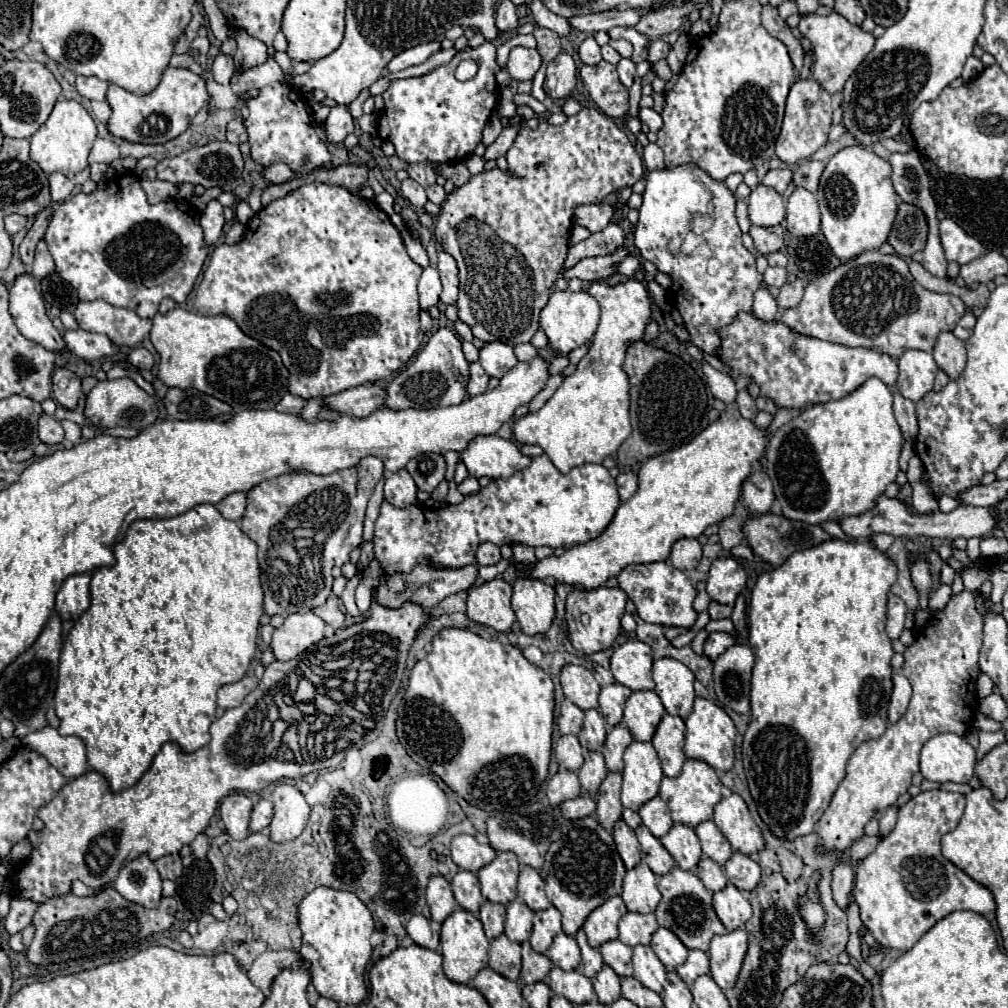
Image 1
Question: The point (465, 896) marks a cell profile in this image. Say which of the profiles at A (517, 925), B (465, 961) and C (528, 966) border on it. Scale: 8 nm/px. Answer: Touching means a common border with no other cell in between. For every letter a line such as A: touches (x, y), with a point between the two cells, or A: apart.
A: apart
B: touches (466, 910)
C: apart

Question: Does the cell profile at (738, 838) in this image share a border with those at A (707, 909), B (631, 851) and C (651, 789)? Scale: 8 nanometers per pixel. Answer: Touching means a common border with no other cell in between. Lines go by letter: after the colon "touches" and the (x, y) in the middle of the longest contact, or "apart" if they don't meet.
A: apart
B: apart
C: apart

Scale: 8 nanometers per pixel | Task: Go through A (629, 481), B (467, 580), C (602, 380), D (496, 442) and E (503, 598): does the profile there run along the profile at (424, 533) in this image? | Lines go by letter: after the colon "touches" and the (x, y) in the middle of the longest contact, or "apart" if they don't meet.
A: touches (617, 490)
B: touches (430, 568)
C: touches (571, 468)
D: touches (514, 473)
E: apart

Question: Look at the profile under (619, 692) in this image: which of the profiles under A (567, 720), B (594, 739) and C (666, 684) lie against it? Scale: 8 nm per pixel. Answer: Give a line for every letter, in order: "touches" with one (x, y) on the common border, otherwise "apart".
A: apart
B: touches (603, 717)
C: apart

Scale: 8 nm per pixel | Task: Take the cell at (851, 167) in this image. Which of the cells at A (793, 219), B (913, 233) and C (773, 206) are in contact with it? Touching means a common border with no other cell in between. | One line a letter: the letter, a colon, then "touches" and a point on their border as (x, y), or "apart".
A: touches (819, 211)
B: touches (893, 222)
C: apart

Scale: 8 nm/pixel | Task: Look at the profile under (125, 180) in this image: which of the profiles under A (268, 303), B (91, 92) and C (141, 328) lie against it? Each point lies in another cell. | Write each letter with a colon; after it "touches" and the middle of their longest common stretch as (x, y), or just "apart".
A: touches (203, 268)
B: apart
C: touches (118, 306)

